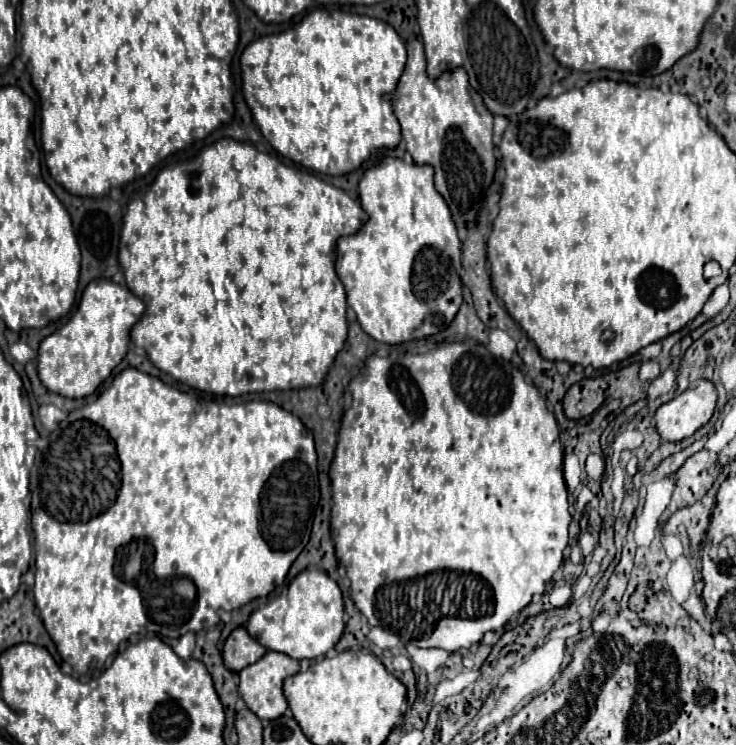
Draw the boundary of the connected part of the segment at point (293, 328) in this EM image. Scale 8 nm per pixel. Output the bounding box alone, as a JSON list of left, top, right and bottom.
[119,139,367,395]

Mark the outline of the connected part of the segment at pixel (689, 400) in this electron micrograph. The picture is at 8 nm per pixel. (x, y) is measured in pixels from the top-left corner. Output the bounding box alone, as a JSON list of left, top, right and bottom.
[655,381,717,441]

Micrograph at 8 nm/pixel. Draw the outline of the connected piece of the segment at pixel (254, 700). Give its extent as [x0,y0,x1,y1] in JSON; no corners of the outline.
[239,651,299,719]

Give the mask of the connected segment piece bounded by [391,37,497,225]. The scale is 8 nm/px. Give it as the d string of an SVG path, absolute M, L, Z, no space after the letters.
M411 37L407 41L407 65L397 83L397 89L391 93L393 113L399 119L403 139L407 143L407 151L413 155L417 165L429 163L435 169L435 189L447 201L455 223L467 225L477 221L477 213L483 207L485 193L493 181L495 173L495 145L493 145L493 115L483 105L483 99L475 89L471 89L467 81L467 73L463 67L453 71L443 71L437 79L429 79L425 73L425 53L419 37Z

